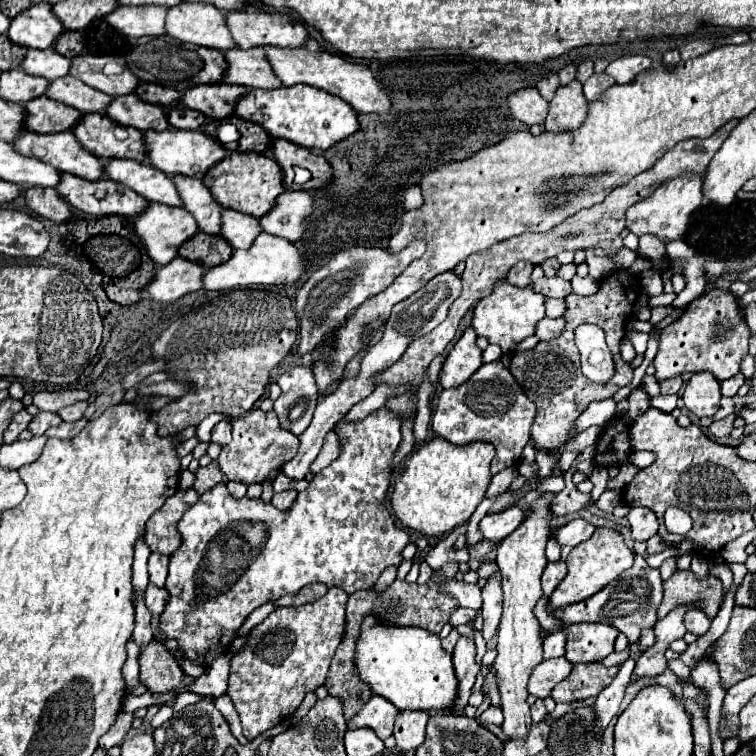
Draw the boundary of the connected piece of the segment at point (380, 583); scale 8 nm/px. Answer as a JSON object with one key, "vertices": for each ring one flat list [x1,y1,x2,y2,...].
{"vertices":[[387,568,387,570,379,576,379,580,375,582,375,592,381,594,385,588,389,588,391,582,395,582,395,574,397,574,397,568]]}

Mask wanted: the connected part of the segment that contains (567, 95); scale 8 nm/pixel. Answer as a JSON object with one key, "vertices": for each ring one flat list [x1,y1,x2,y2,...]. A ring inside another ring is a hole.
{"vertices":[[573,80,561,86,555,98,549,102,549,114,545,120,547,132,571,132,577,130,589,112,589,102,583,96,583,84]]}

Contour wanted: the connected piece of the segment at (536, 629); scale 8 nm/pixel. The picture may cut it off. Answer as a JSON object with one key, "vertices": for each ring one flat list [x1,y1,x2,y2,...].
{"vertices":[[545,494,541,500,535,502,531,514,523,520,523,524,509,534,501,544,497,546,497,566,501,570,501,586,503,586,503,618,499,624,499,644,497,644,497,658,493,664,493,670,499,678,501,688,501,700,503,700,503,732,511,738,527,736,531,728,531,714,527,704,527,682,537,664,543,662,543,648,541,648,541,626,533,614,533,606,543,596,541,592,541,574,547,566,545,558,545,544,551,536,549,520,551,520,551,502,553,494]]}

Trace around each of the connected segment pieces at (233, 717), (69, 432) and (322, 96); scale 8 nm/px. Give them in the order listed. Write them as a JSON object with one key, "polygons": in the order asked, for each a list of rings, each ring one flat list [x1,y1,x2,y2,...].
{"polygons":[[[225,694,215,699,215,707,222,713,222,715,226,719,232,734,235,736,235,738,237,738,239,743,241,745,248,744,249,741,247,740,247,738,245,738,245,736,243,736,239,716,230,697]],[[79,420,79,422,73,422,73,424,67,424,67,422,63,422,63,424,59,424,59,426,53,426,53,428,49,428,45,434,49,436,49,438,73,438,77,432,79,432,79,424,85,424,85,420]],[[297,84,295,88,283,86,275,92,263,92,257,88,237,102,235,116,261,124,273,138,283,138,309,150,327,150,361,128,357,112,345,100,305,84]]]}

